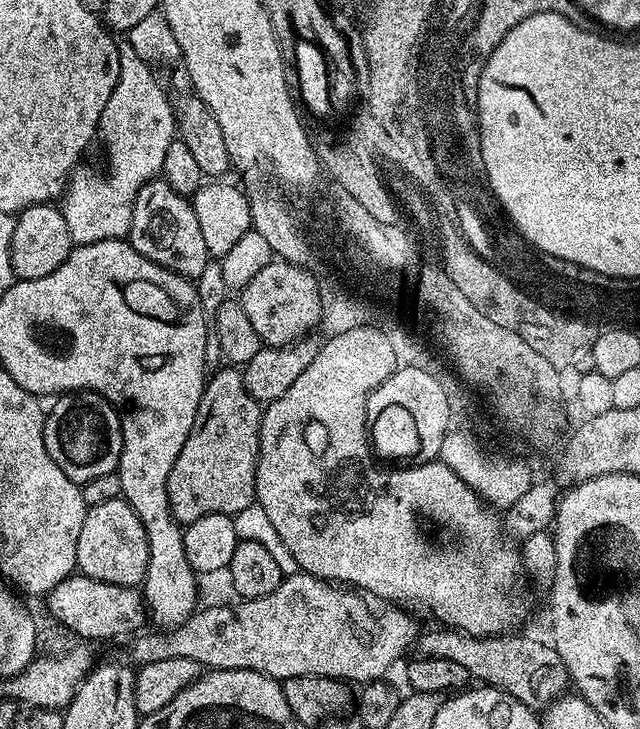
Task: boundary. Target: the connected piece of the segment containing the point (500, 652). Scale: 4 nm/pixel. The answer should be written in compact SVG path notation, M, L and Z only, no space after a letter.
M436 626L433 632L421 631L416 637L414 652L417 657L447 658L466 666L473 681L490 688L500 688L518 698L528 708L543 710L565 695L570 688L566 662L556 648L535 635L505 634L503 636L468 636L464 632Z

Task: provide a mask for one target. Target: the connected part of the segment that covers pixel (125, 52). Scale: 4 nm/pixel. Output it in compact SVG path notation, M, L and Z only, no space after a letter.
M129 42L120 44L120 77L110 94L110 102L106 102L106 110L102 110L98 129L99 139L101 141L104 139L108 169L105 172L99 172L96 168L84 168L85 166L73 168L62 195L62 211L73 245L125 239L130 230L138 190L142 190L147 180L157 179L164 171L166 150L170 150L173 140L178 136L176 113L173 101L168 101L163 86L156 81L156 76L152 71L154 71L153 65L139 57Z

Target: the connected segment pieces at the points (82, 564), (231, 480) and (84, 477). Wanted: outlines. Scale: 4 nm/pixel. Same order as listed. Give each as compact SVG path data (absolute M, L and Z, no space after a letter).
M124 499L102 502L102 506L85 511L82 530L78 533L76 567L79 575L89 576L98 582L110 582L114 586L136 588L144 583L149 558L146 530L138 514L134 514Z
M224 366L207 377L194 426L168 479L168 505L181 526L198 522L206 514L233 517L256 503L261 415L261 401L246 390L239 367Z
M91 390L61 395L56 402L44 417L44 441L50 458L58 462L62 474L83 486L90 478L115 472L124 449L119 411Z

